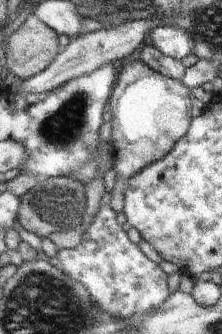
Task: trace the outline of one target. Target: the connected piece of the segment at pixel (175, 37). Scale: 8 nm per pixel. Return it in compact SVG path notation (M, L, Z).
M175 25L157 26L149 33L148 42L163 55L181 60L193 51L192 37Z

